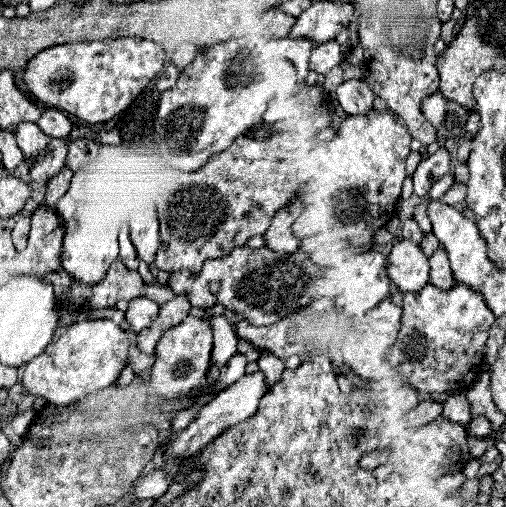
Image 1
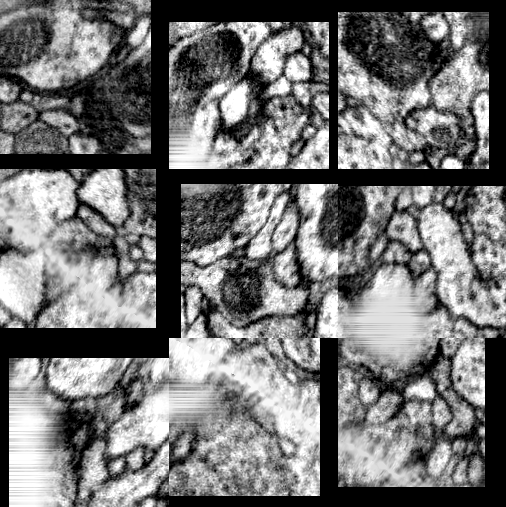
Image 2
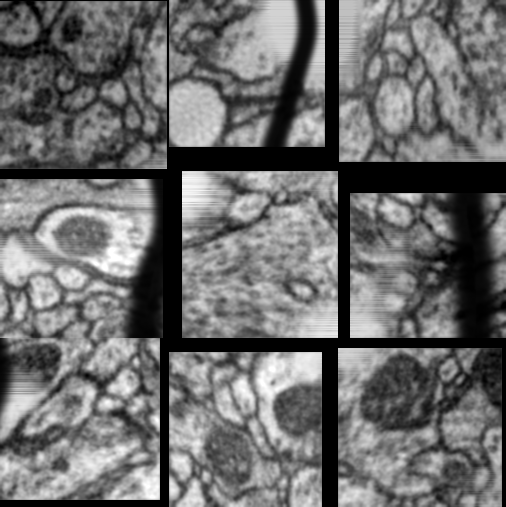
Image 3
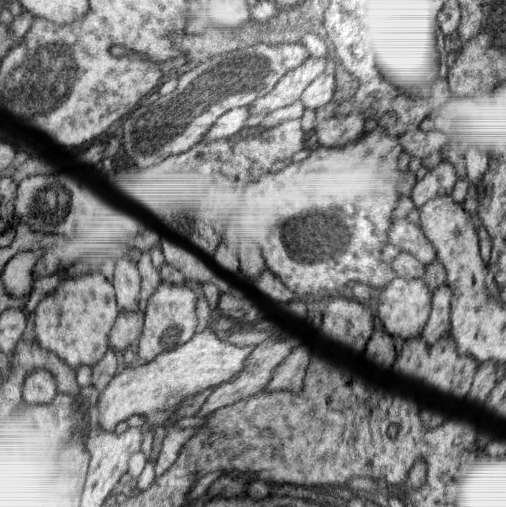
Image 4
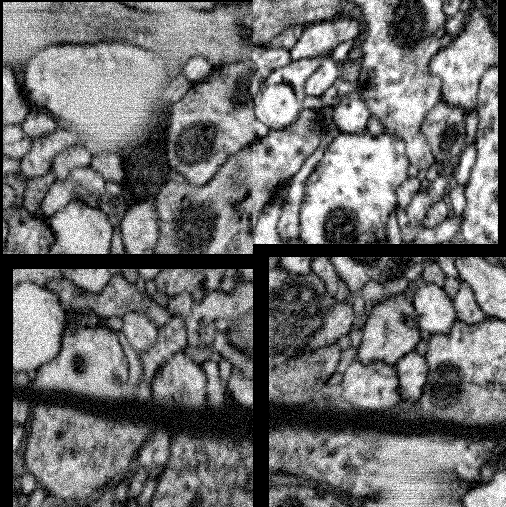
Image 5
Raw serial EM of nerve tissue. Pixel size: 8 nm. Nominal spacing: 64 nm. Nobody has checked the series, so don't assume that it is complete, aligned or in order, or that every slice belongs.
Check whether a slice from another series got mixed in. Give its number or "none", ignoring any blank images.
none

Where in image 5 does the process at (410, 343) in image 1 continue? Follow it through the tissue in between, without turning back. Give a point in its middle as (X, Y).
(477, 368)

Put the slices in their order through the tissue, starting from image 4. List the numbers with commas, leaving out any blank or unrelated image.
4, 2, 3, 1, 5

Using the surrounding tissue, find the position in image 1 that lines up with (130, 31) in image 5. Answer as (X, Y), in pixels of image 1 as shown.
(123, 21)

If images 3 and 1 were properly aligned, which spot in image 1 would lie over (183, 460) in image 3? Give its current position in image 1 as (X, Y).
(211, 312)

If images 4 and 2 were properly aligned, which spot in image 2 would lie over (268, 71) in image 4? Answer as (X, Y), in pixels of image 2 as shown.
(241, 49)

